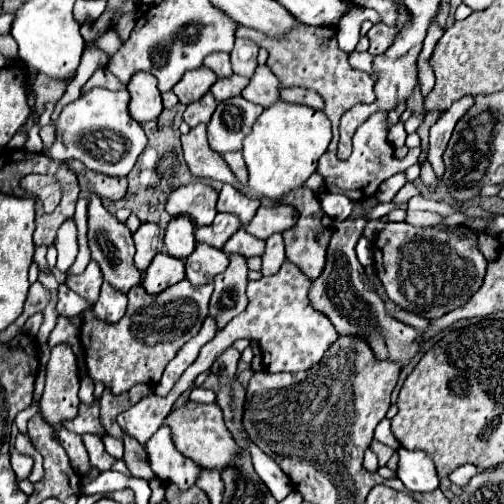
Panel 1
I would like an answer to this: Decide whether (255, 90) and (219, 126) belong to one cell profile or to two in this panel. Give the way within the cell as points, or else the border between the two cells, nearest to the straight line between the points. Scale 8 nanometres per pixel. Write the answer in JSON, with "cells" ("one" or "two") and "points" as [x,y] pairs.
{"cells":"two","points":[[241,95],[243,98],[245,98],[245,100],[253,102],[253,104],[262,106],[264,109]]}

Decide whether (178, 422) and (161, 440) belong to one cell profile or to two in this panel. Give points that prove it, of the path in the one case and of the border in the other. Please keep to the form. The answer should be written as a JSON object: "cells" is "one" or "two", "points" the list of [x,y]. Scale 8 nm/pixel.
{"cells":"two","points":[[164,425],[171,429],[172,441],[177,450],[183,456],[193,460],[195,464],[202,466],[202,469]]}

